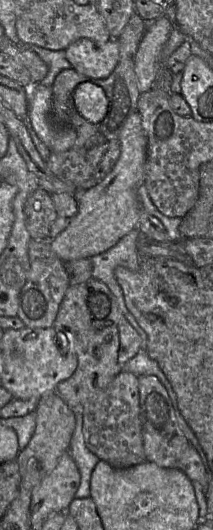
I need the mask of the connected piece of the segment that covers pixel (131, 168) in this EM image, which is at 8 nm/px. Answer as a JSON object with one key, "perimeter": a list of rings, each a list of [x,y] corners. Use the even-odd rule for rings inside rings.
{"perimeter":[[[138,112],[127,117],[117,134],[120,147],[119,156],[112,170],[104,179],[92,187],[79,190],[75,194],[78,203],[78,212],[69,225],[51,241],[51,248],[64,262],[76,259],[91,258],[112,248],[117,242],[131,231],[137,229],[141,213],[138,198],[138,189],[143,185],[145,163],[147,158],[147,137],[142,127],[141,117]]]}

